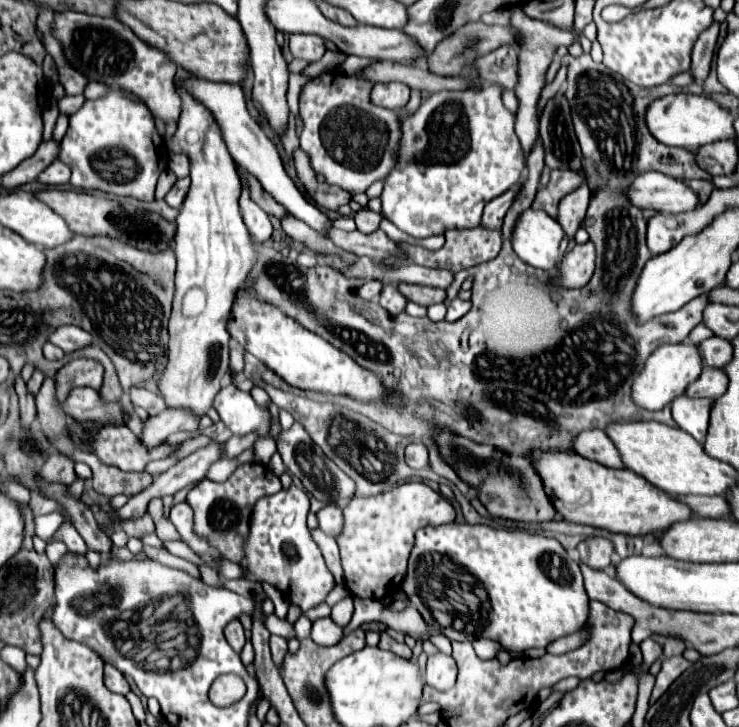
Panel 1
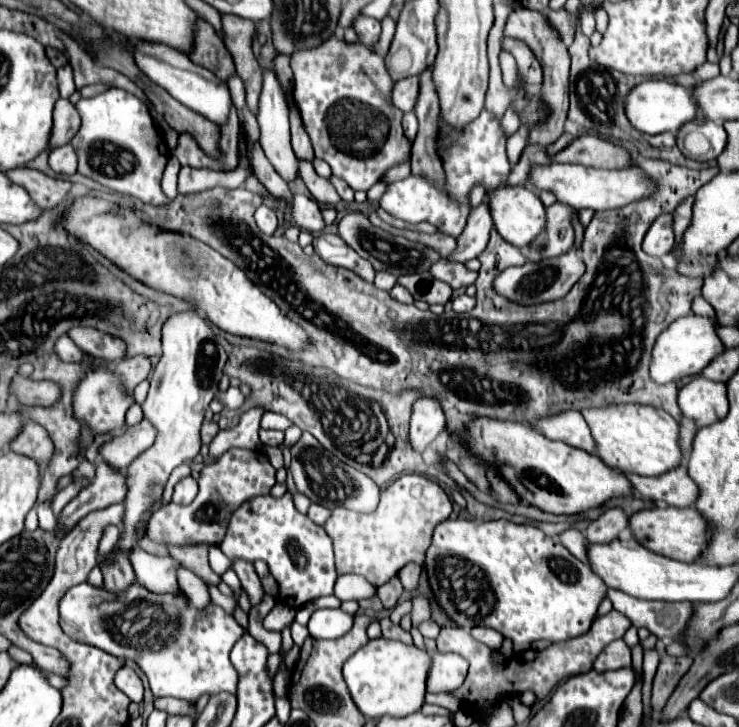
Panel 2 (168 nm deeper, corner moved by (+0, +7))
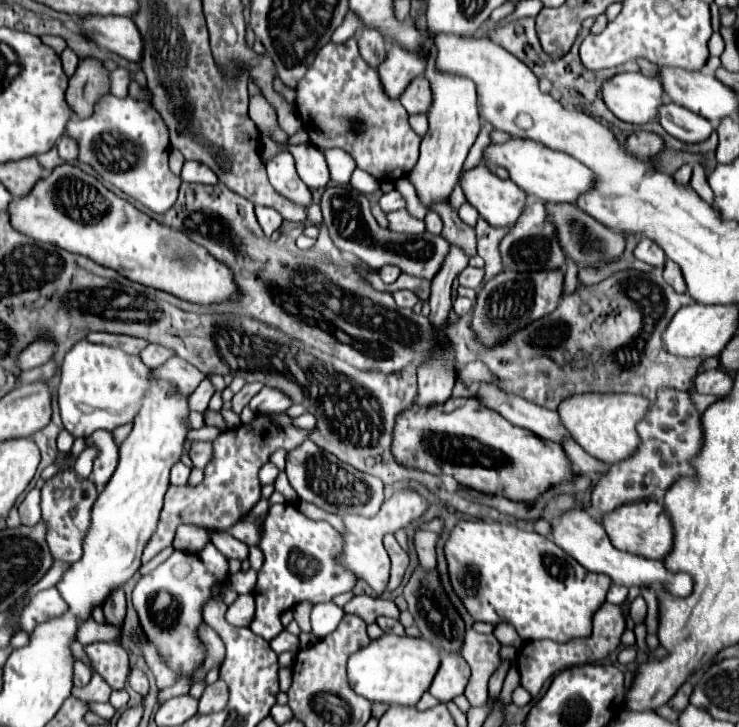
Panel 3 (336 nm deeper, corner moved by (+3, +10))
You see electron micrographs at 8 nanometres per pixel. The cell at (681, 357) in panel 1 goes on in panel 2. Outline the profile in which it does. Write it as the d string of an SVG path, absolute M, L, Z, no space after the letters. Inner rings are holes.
M693 313L687 317L681 317L679 321L673 321L655 341L649 375L657 385L677 383L683 377L699 375L705 365L711 363L715 355L723 351L723 343L715 337L715 321L707 321L705 317L695 317Z

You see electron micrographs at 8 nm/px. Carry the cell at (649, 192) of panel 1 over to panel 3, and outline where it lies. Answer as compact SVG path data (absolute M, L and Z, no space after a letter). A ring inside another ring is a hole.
M510 138L504 144L490 142L484 148L482 158L486 160L488 166L506 168L510 172L510 180L516 186L520 186L526 194L538 196L542 202L576 202L578 196L586 192L594 180L594 174L572 156L550 150L548 146L526 138Z

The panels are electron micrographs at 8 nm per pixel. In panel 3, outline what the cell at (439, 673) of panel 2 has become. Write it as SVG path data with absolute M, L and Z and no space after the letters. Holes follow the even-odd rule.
M444 654L440 670L430 686L430 694L442 704L452 702L456 696L464 694L464 688L470 680L470 666L462 656Z

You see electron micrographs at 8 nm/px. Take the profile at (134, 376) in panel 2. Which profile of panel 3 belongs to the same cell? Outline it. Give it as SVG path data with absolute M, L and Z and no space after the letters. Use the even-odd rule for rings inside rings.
M148 344L140 356L142 356L142 362L146 362L146 366L156 368L156 366L164 364L166 360L170 360L172 356L176 356L176 352L166 346L160 346L160 344Z

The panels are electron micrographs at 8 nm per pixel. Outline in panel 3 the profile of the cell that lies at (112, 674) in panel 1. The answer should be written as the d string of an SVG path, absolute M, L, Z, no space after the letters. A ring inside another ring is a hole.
M132 670L130 676L128 676L128 680L130 680L130 686L132 686L138 694L142 694L142 696L148 694L150 684L148 684L148 678L146 678L144 672L140 672L140 670Z

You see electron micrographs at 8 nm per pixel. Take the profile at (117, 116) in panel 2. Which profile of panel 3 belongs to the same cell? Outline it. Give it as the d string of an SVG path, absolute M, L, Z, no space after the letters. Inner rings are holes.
M110 94L96 104L90 118L72 118L66 126L66 134L78 140L80 162L90 164L104 180L152 212L162 214L176 202L182 180L168 168L168 128L146 98L116 98Z

